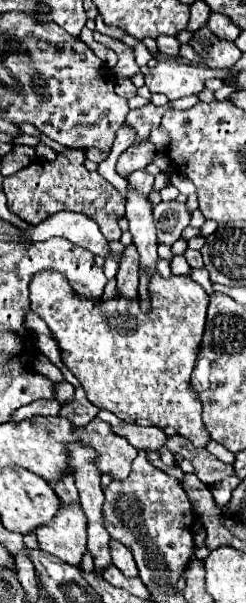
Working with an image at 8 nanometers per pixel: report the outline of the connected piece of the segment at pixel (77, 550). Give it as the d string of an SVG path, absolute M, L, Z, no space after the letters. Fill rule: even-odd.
M60 503L56 517L36 529L36 535L40 549L78 567L86 551L86 517L82 507Z

